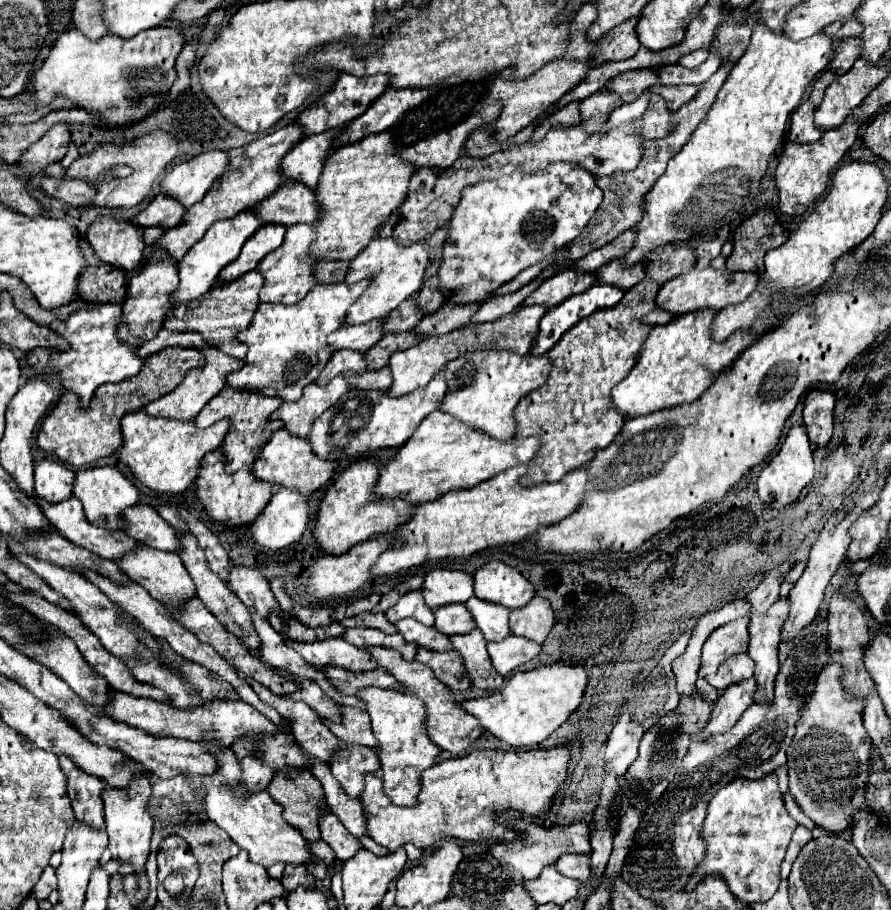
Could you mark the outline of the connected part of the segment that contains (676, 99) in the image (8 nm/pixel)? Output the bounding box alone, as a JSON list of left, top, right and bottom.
[647,86,699,112]

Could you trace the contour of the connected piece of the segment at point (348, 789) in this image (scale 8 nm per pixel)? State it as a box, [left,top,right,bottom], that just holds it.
[329,744,381,800]

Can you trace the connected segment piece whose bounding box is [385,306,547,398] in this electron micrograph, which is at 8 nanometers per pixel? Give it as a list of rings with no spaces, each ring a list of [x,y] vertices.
[[[519,306],[515,308],[511,314],[503,316],[497,322],[489,322],[489,324],[469,324],[461,330],[449,332],[447,336],[433,336],[427,340],[421,340],[417,346],[405,350],[405,352],[395,352],[389,360],[389,370],[391,370],[391,378],[393,384],[389,386],[389,390],[385,390],[387,396],[391,398],[399,398],[405,396],[409,392],[413,392],[419,386],[427,386],[431,382],[431,378],[445,368],[451,360],[467,354],[467,352],[475,352],[475,350],[509,350],[515,352],[519,356],[527,354],[531,350],[531,342],[537,336],[539,330],[539,320],[543,318],[547,310],[543,306]]]

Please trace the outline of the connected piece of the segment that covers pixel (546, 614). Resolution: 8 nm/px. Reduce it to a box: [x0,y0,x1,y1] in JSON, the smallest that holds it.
[509,596,555,644]

